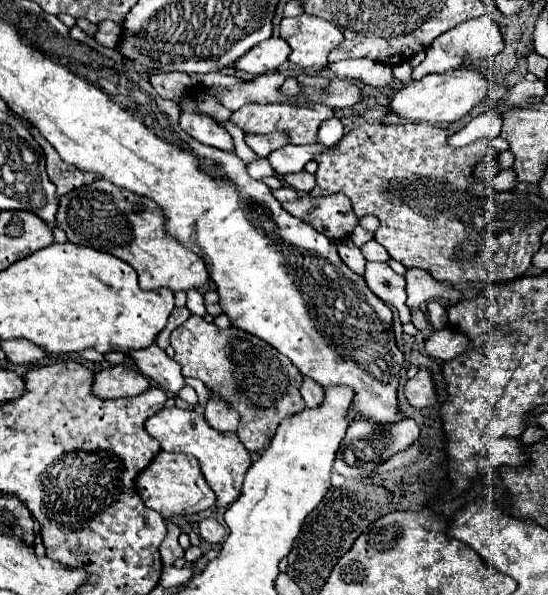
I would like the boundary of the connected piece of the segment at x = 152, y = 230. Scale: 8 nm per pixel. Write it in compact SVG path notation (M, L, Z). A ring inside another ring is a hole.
M105 178L63 194L57 210L57 226L65 230L69 242L109 252L131 264L139 274L139 286L143 290L169 288L173 292L189 292L209 282L201 256L185 248L165 230L165 214L161 214L161 206L155 206L151 198L119 190L119 186L113 186L113 182Z

